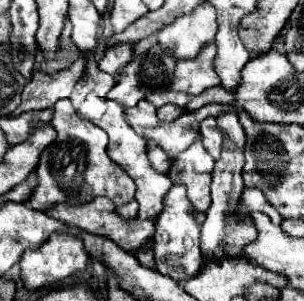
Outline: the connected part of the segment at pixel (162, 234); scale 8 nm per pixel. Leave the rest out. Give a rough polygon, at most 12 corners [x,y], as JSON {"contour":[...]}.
{"contour":[[173,183],[155,219],[157,271],[197,275],[201,227],[185,185]]}

